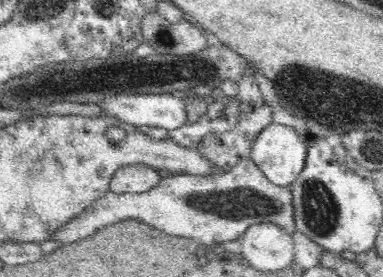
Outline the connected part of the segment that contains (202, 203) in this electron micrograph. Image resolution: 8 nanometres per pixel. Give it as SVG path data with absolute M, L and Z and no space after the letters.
M242 158L232 170L222 174L208 174L198 176L194 174L171 173L163 174L159 183L149 191L140 194L114 194L108 191L104 196L94 201L82 214L65 224L50 238L59 240L62 244L76 242L80 238L92 236L96 230L106 225L113 225L126 219L138 219L158 230L194 239L202 248L208 246L208 250L215 244L222 246L226 241L242 238L242 235L254 223L273 222L286 232L292 234L297 230L293 209L292 189L289 186L278 186L270 182L266 175L256 166L251 159Z

